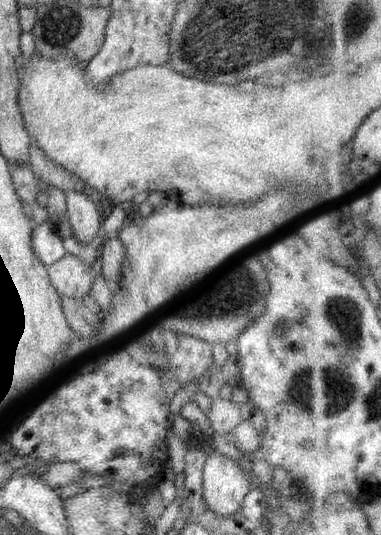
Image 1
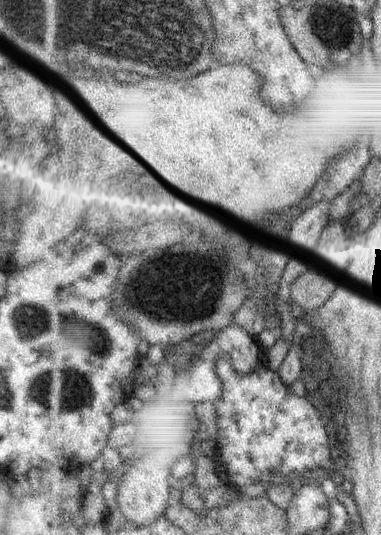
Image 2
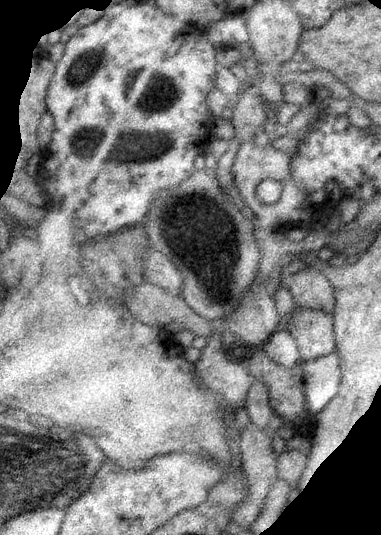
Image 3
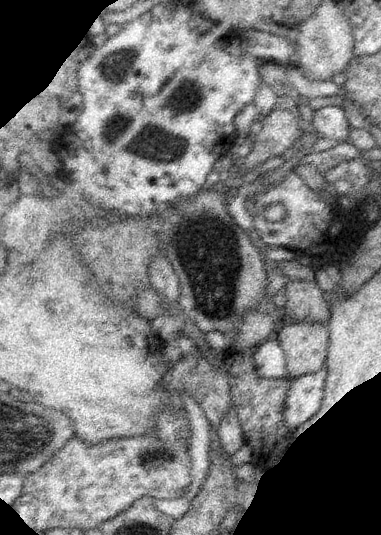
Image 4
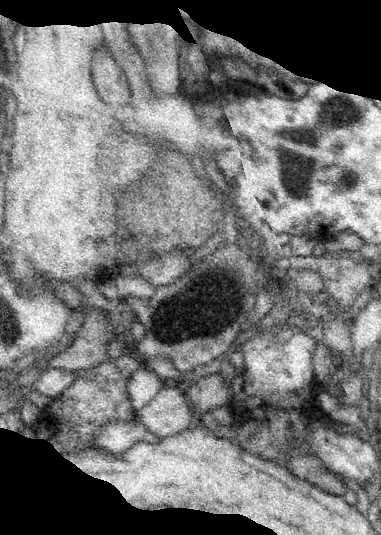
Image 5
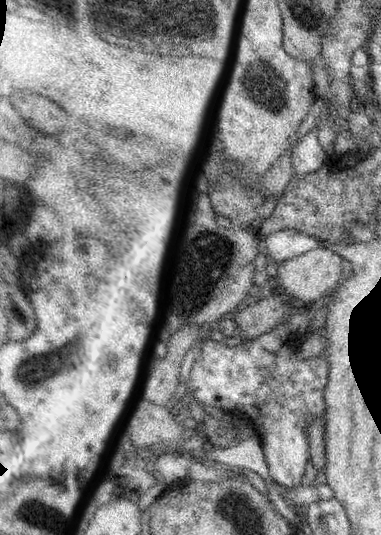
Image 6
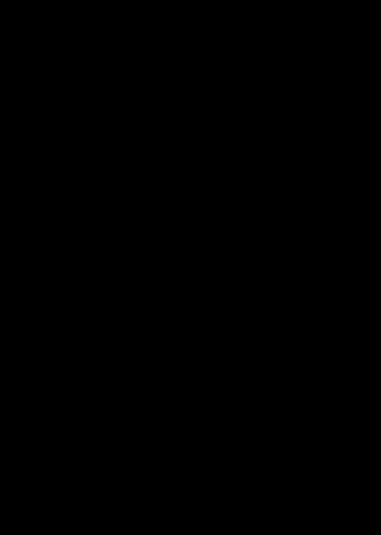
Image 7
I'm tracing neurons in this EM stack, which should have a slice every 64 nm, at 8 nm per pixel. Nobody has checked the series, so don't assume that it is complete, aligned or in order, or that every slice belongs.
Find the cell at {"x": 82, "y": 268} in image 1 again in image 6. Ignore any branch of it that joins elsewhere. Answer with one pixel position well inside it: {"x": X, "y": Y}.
{"x": 311, "y": 277}

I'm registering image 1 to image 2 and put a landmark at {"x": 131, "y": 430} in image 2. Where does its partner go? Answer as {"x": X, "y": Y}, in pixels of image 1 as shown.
{"x": 235, "y": 427}

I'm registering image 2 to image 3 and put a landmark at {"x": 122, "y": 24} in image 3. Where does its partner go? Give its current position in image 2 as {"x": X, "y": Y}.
{"x": 8, "y": 432}

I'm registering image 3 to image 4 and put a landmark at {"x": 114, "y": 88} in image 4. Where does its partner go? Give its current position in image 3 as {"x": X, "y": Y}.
{"x": 83, "y": 100}

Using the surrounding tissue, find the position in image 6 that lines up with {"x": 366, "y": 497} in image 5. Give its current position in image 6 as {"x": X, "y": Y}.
{"x": 316, "y": 494}

